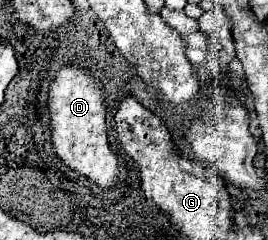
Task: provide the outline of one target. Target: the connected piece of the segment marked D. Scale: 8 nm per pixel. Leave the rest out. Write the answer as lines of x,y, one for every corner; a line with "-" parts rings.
61,67
49,91
51,91
49,111
51,111
55,153
71,169
89,177
97,185
109,189
117,177
117,159
109,149
105,127
105,101
99,93
99,87
93,83
93,77
73,67

